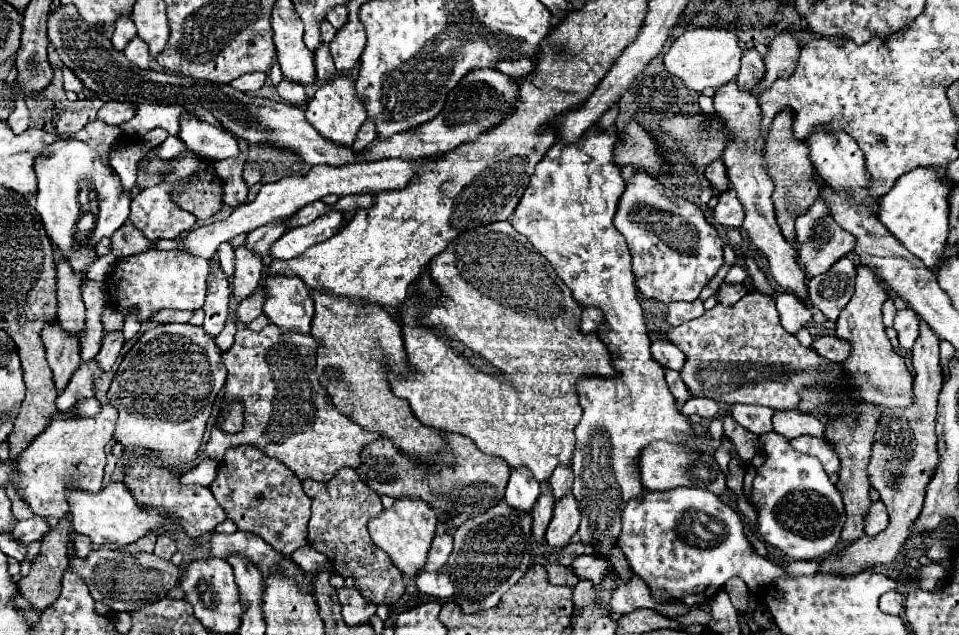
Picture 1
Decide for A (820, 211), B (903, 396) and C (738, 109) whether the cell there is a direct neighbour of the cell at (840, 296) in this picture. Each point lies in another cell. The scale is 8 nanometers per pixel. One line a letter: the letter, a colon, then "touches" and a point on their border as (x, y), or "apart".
A: touches (829, 267)
B: touches (851, 295)
C: touches (807, 291)

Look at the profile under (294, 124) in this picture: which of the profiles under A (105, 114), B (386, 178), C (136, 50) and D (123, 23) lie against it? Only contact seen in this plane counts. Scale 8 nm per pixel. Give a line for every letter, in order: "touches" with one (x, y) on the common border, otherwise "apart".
A: touches (121, 101)
B: touches (333, 166)
C: touches (133, 63)
D: touches (115, 47)

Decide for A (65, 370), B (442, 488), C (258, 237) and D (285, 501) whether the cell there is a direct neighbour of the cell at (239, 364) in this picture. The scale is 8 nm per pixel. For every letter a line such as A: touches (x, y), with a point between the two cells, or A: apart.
A: apart
B: touches (362, 448)
C: apart
D: touches (265, 454)

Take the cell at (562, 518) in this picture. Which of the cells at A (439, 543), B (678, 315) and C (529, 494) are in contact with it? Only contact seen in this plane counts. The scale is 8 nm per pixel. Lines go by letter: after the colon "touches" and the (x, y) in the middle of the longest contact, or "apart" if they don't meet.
A: apart
B: apart
C: apart

